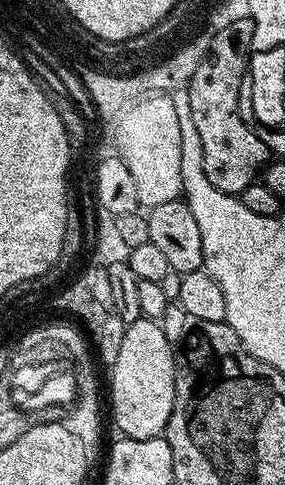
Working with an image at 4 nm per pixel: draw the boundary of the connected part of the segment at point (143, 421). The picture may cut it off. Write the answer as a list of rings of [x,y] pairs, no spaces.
[[[138,317],[125,327],[113,373],[113,418],[126,438],[147,440],[164,435],[175,400],[175,346],[164,336],[160,321]]]

